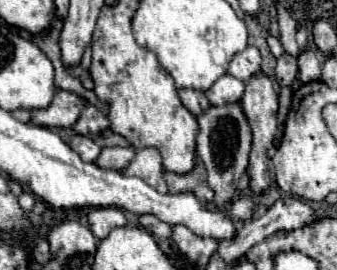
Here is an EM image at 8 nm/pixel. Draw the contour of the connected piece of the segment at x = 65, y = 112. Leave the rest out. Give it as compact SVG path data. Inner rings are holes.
M57 92L49 108L33 110L33 124L47 126L47 128L73 128L81 110L85 108L87 100L73 92Z

